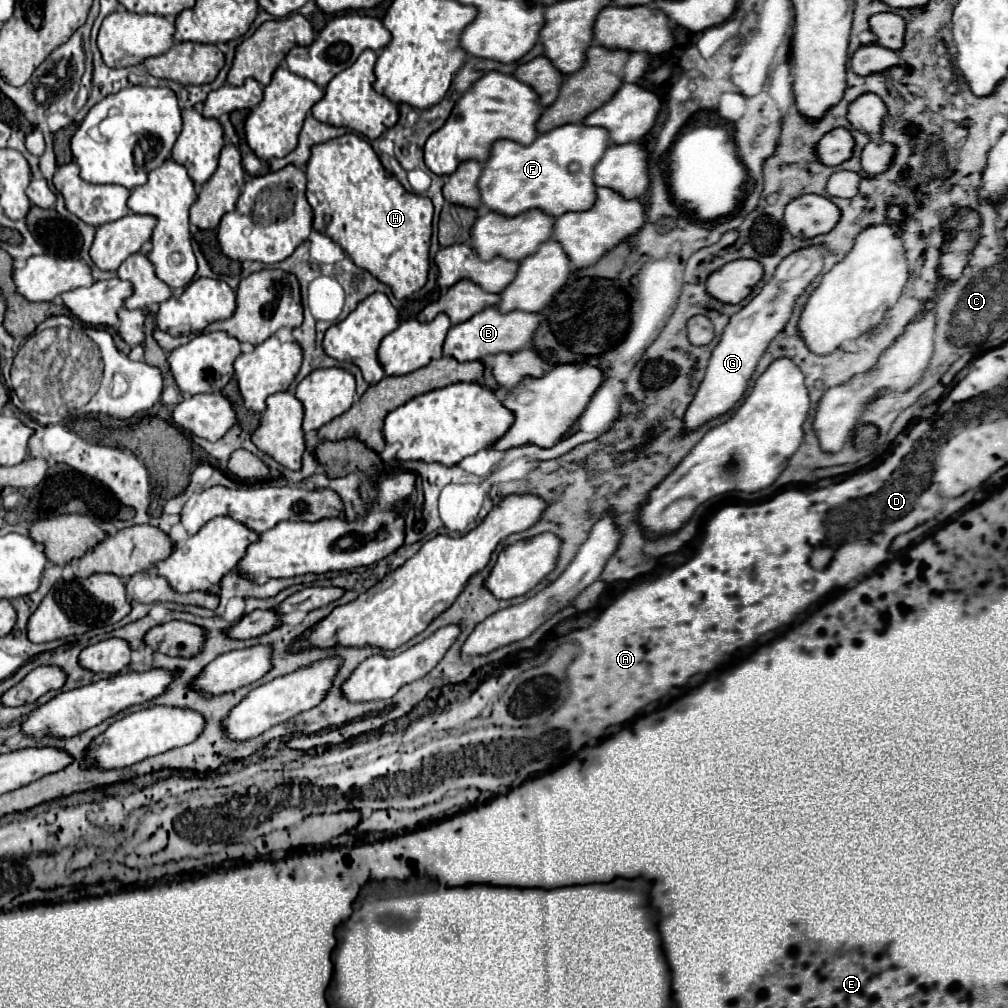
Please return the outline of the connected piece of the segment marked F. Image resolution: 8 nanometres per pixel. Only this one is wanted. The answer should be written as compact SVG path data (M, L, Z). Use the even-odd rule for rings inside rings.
M566 124L554 128L546 134L540 134L530 146L522 146L512 140L496 140L478 182L482 202L492 212L508 218L532 208L538 208L554 218L566 212L590 210L596 202L592 170L604 156L606 148L608 132L604 132L604 128L588 128L586 124ZM572 162L580 164L576 174L568 172Z

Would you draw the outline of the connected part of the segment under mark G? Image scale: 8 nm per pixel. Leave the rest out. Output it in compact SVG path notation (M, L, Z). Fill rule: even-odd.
M808 246L808 248L796 250L790 256L786 256L778 264L772 280L766 282L762 290L742 310L738 310L730 318L730 324L726 326L718 346L714 348L710 356L704 384L700 384L696 392L696 400L690 404L684 416L684 428L700 428L704 422L728 412L742 398L760 356L764 354L772 338L778 332L782 332L784 326L788 324L796 300L804 294L810 282L822 272L824 250L826 246Z

